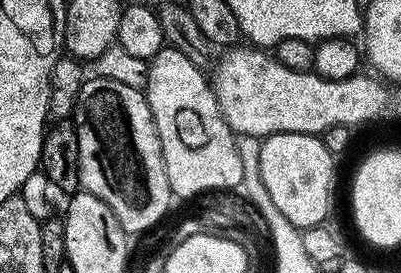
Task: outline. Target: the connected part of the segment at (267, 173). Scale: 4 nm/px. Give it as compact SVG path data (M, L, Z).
M272 134L261 139L261 143L260 180L264 180L264 188L268 188L272 204L276 204L280 212L284 212L284 216L293 226L307 228L323 225L330 214L330 201L334 198L335 155L330 154L321 137L313 134Z

